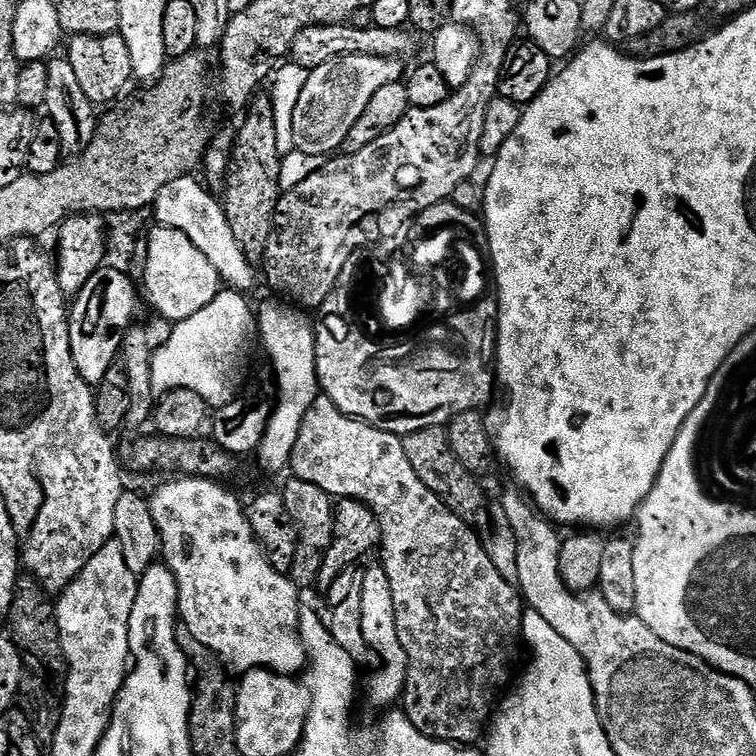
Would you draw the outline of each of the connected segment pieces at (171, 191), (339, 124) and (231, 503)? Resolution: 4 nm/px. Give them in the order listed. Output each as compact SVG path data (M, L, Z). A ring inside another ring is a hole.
M195 175L183 176L174 178L170 186L162 186L154 205L155 223L162 228L182 230L182 234L186 234L186 238L190 238L190 242L194 242L194 246L198 246L198 250L210 258L210 266L218 270L221 281L229 289L251 293L251 288L256 284L257 269L246 258L242 246L238 246L234 230L230 230L230 222L226 222L223 203L217 197L215 200L207 192L209 189L203 183L200 185L196 179Z
M339 56L322 66L311 69L306 87L298 97L298 106L294 110L294 149L306 158L328 158L339 153L346 142L346 134L350 134L350 126L362 118L366 106L370 106L370 98L382 90L382 86L395 84L405 75L399 59L390 56Z
M172 478L169 484L164 484L157 490L153 496L150 496L148 505L154 514L154 526L158 526L158 534L160 535L160 547L162 549L163 563L174 574L176 585L178 586L178 598L180 599L180 607L178 616L182 623L188 627L190 634L194 634L194 638L198 638L198 642L202 642L202 646L206 646L210 650L214 650L214 654L220 657L221 661L229 669L237 670L240 674L252 670L253 668L268 669L273 673L280 673L283 676L295 677L298 672L306 668L308 664L308 651L300 637L300 605L302 603L301 593L298 591L292 580L287 575L278 570L274 570L272 561L260 541L257 540L254 530L248 521L248 513L245 505L240 505L240 500L232 492L227 492L223 483L212 479L195 479L195 478Z

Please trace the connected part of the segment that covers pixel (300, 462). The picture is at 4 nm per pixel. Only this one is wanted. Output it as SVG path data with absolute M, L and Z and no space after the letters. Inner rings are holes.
M317 395L310 410L306 410L306 418L302 418L302 430L298 430L298 442L294 442L290 472L295 479L310 482L310 486L317 493L324 493L331 498L360 500L376 515L380 527L379 547L384 548L382 567L386 570L386 578L390 578L390 594L394 598L394 618L398 626L398 638L402 638L402 650L406 650L408 658L402 711L419 732L430 738L444 740L448 744L475 745L476 739L479 736L481 739L485 735L486 729L497 711L498 701L513 679L512 663L516 660L516 647L521 647L522 644L522 625L526 611L517 585L506 582L506 578L502 578L502 574L498 574L494 562L490 562L492 552L488 548L484 549L483 542L472 533L473 529L470 525L462 518L458 518L458 514L449 510L442 502L442 498L438 498L438 494L431 492L426 486L426 482L422 482L422 478L418 478L418 474L414 474L414 466L410 466L410 458L406 458L406 450L401 437L395 436L393 432L375 428L364 420L355 420L353 416L347 416L342 410L338 410L338 406L334 406L334 402L330 402L330 398L326 395Z

